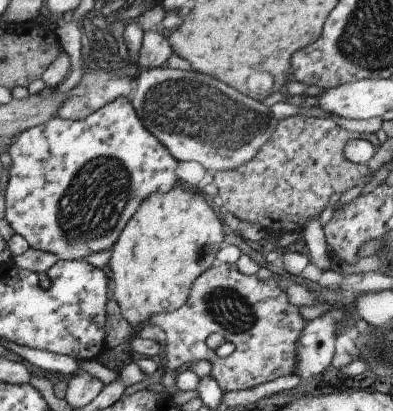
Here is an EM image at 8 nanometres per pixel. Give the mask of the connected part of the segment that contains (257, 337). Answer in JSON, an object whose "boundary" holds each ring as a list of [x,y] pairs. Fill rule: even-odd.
{"boundary":[[[223,262],[219,266],[213,266],[197,279],[191,299],[185,307],[177,311],[153,315],[150,323],[163,333],[165,341],[163,360],[166,362],[166,369],[161,383],[168,392],[175,393],[178,390],[177,378],[185,367],[203,359],[211,361],[213,365],[211,374],[217,379],[221,391],[227,392],[251,389],[297,371],[297,341],[302,337],[303,327],[307,321],[301,317],[299,307],[287,301],[286,291],[275,282],[276,278],[261,281],[256,275],[243,275],[237,269],[236,263]],[[215,333],[220,333],[224,342],[233,343],[235,349],[230,355],[220,357],[217,355],[217,349],[209,345],[209,337]]]}

